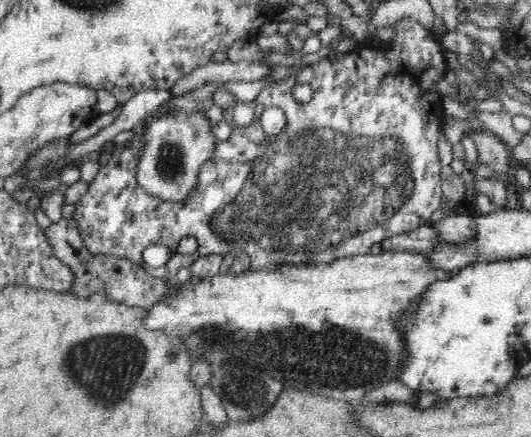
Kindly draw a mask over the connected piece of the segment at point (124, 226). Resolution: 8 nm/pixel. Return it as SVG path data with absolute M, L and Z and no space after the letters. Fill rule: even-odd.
M403 18L401 22L395 24L397 34L393 38L393 46L379 54L379 52L367 52L363 47L351 49L348 52L341 52L333 58L327 58L323 62L316 62L313 68L303 70L297 78L295 75L279 81L278 83L269 84L257 94L254 99L256 108L254 110L254 119L248 126L235 126L229 137L223 141L215 141L212 153L207 161L200 165L199 172L196 174L196 182L191 190L191 194L183 201L166 200L165 197L157 197L150 191L147 191L139 179L137 179L137 172L139 172L139 160L143 154L143 148L146 146L146 140L133 140L131 148L126 148L121 143L120 152L115 151L112 157L105 165L101 165L96 177L88 184L87 194L81 197L77 204L75 204L75 212L73 219L82 226L83 242L87 250L94 254L114 254L119 258L130 258L131 262L140 262L143 250L151 245L165 246L171 252L174 252L173 258L161 266L161 268L147 268L147 273L151 276L173 276L177 275L180 268L190 268L200 257L221 254L227 255L231 251L245 250L247 256L251 259L249 271L277 271L283 267L293 267L295 265L322 265L333 263L335 260L347 259L356 255L365 255L369 252L371 254L380 254L381 242L390 239L397 235L406 234L415 231L417 228L429 223L429 218L435 210L439 210L442 205L443 189L441 188L440 172L441 161L439 152L437 152L437 142L440 142L439 132L441 132L441 122L443 122L443 112L441 112L441 102L439 102L439 94L435 90L435 80L439 80L443 74L449 70L448 64L445 64L445 56L441 52L439 42L431 40L429 30L425 30L417 20L413 18ZM296 84L309 84L313 89L313 96L307 103L297 103L293 98L293 88ZM265 106L276 106L281 108L286 116L286 124L283 127L283 138L281 138L281 152L283 152L283 164L281 160L271 160L271 156L263 154L253 158L253 144L259 146L261 142L269 142L265 144L269 150L277 148L269 138L267 133L263 131L263 127L259 120L261 120L261 112L265 110ZM194 236L197 239L197 250L190 256L187 254L179 254L179 242L182 238Z

